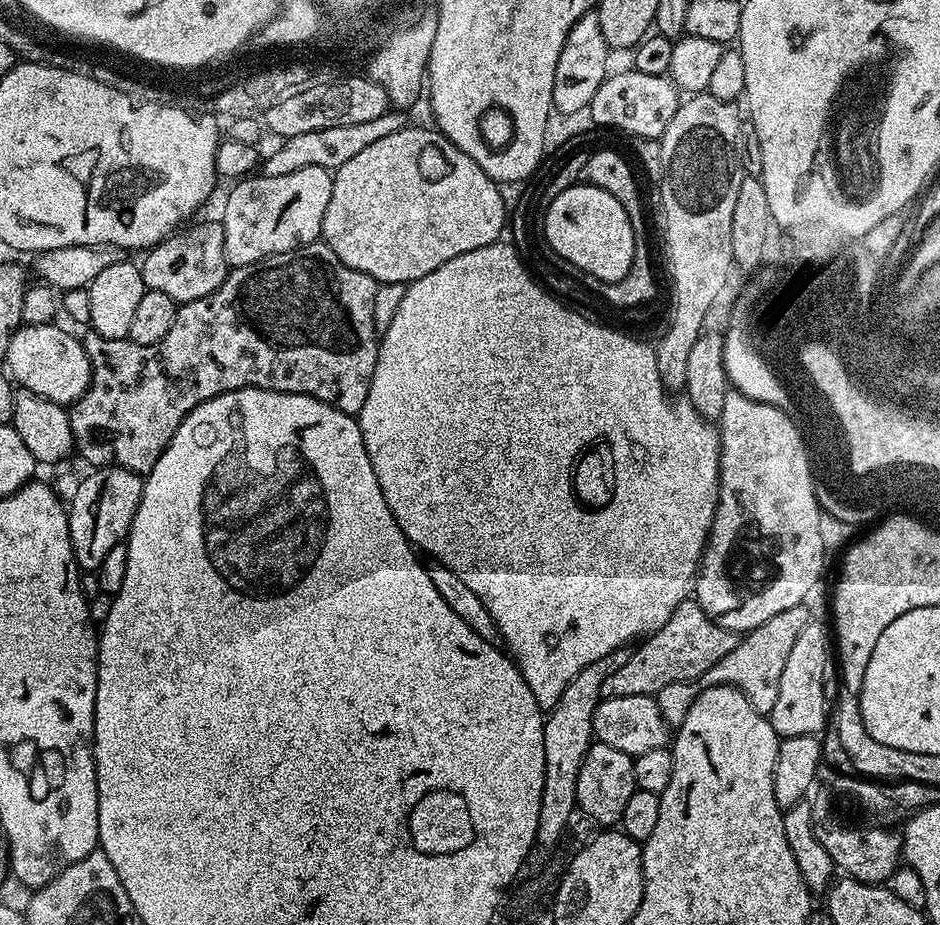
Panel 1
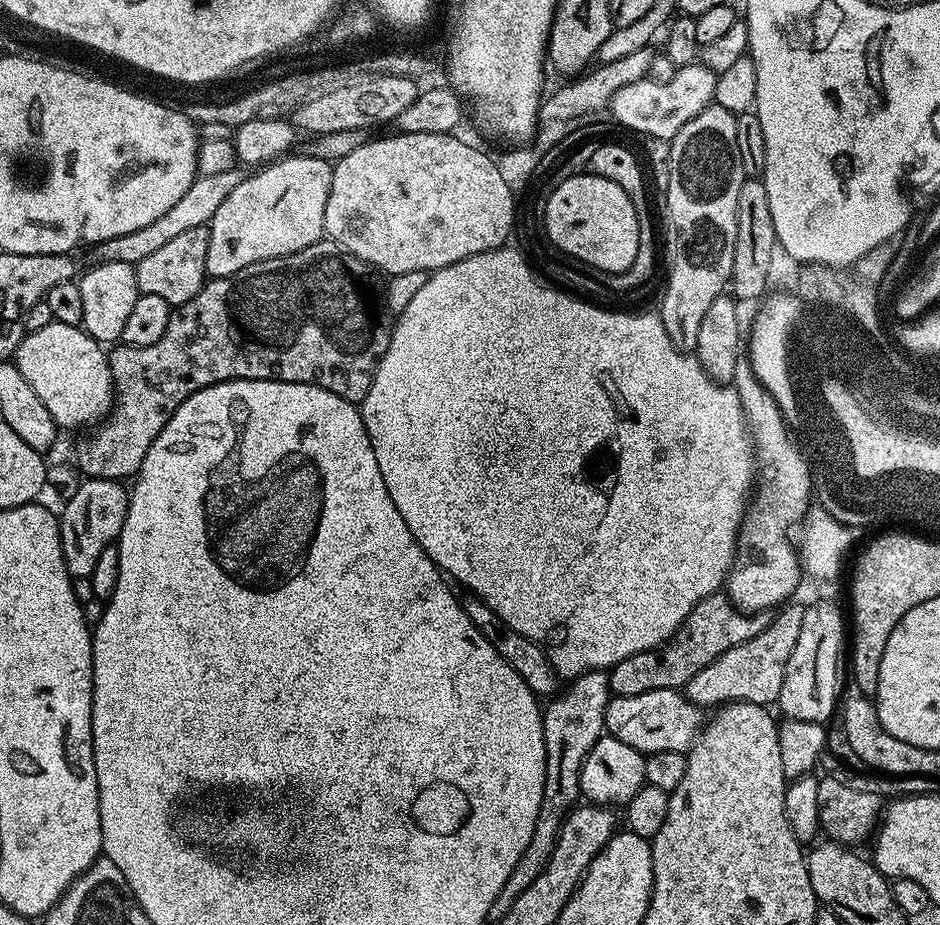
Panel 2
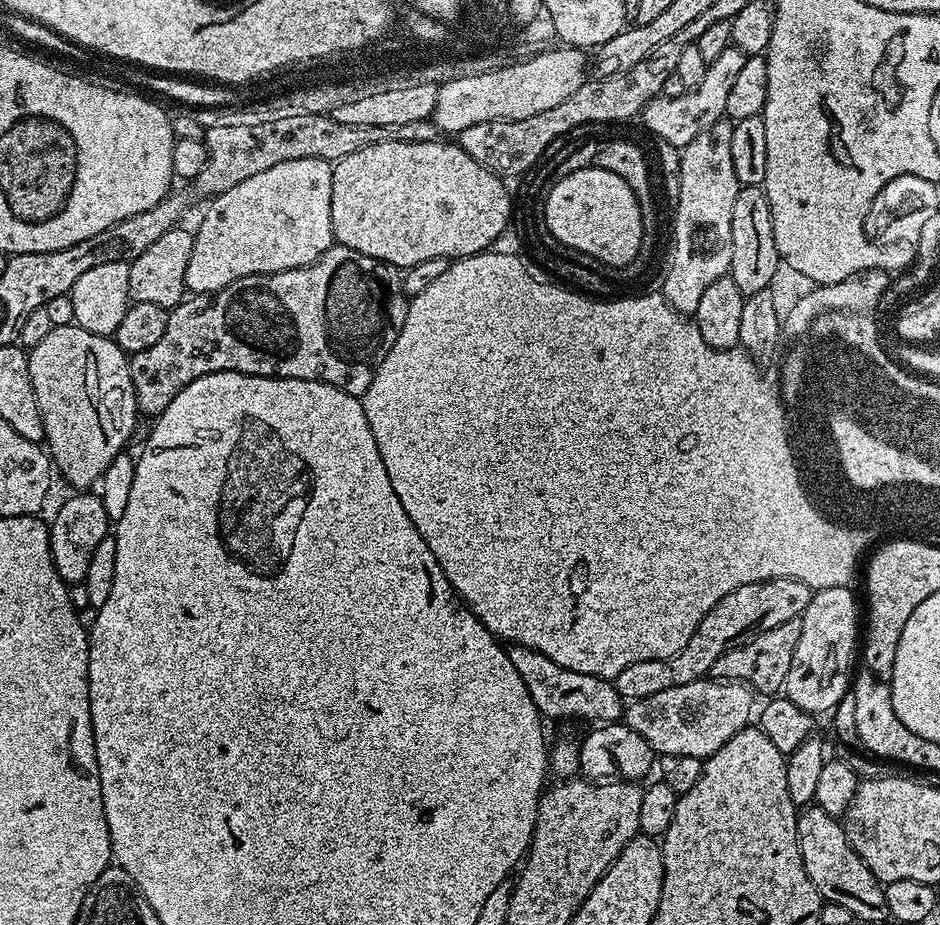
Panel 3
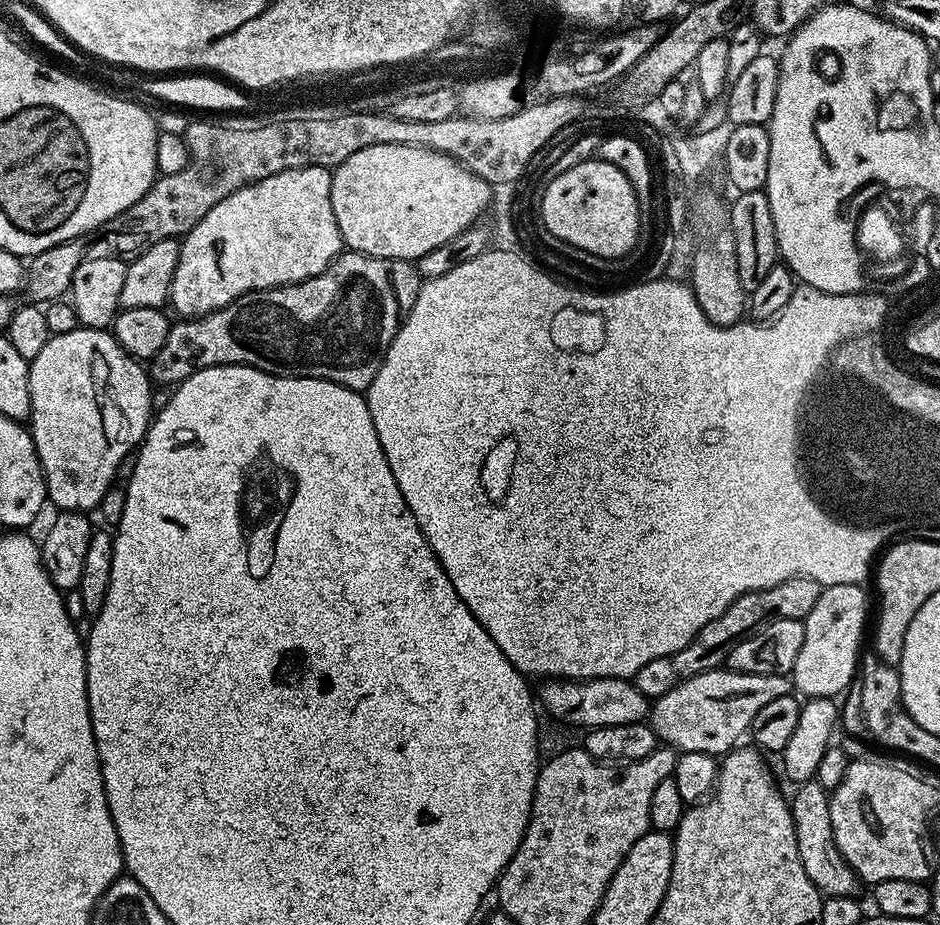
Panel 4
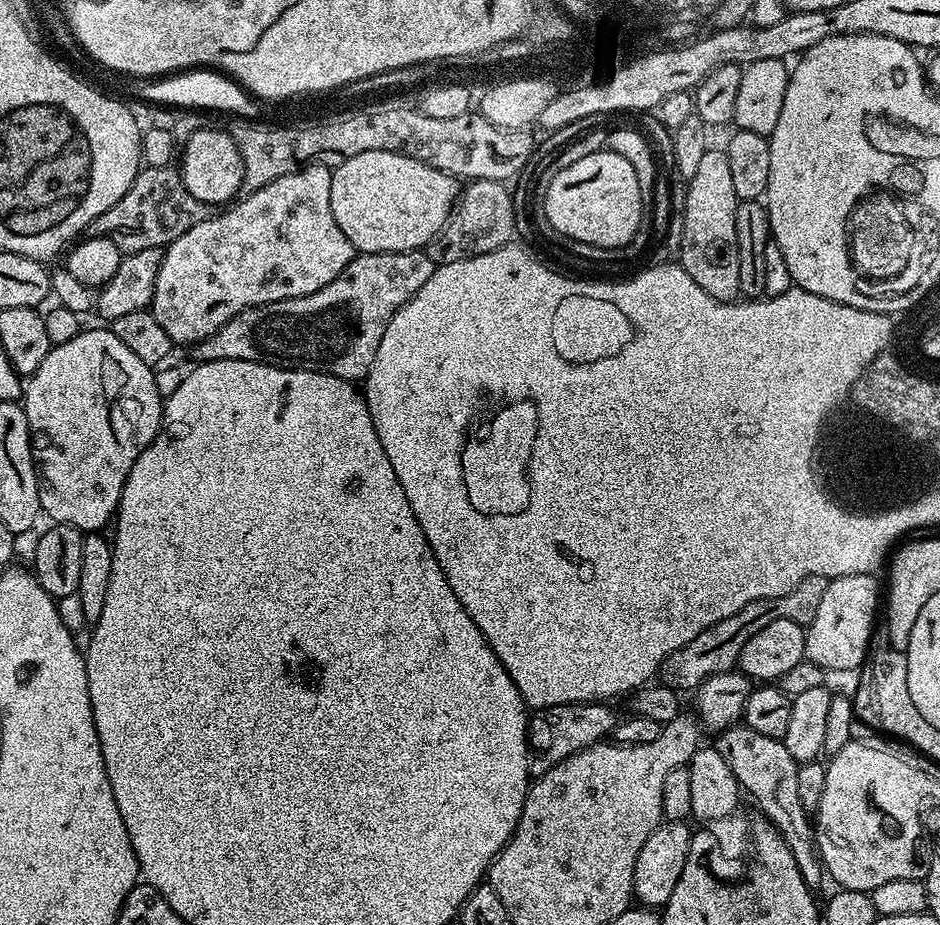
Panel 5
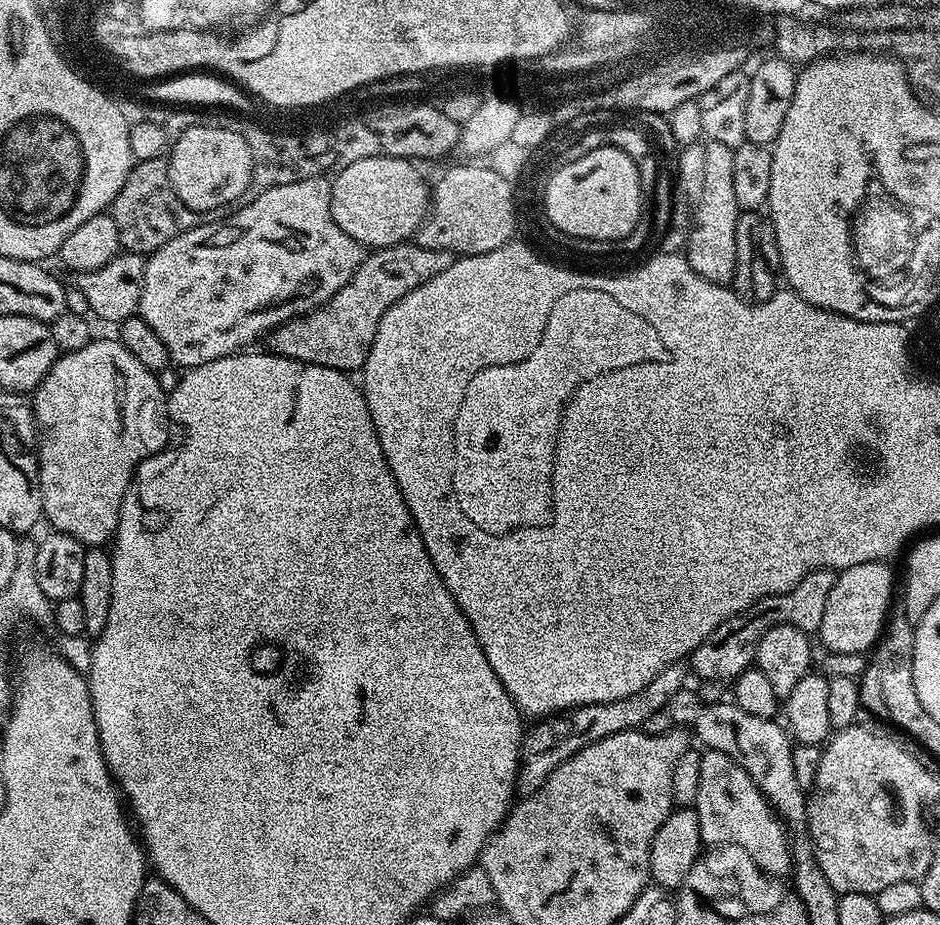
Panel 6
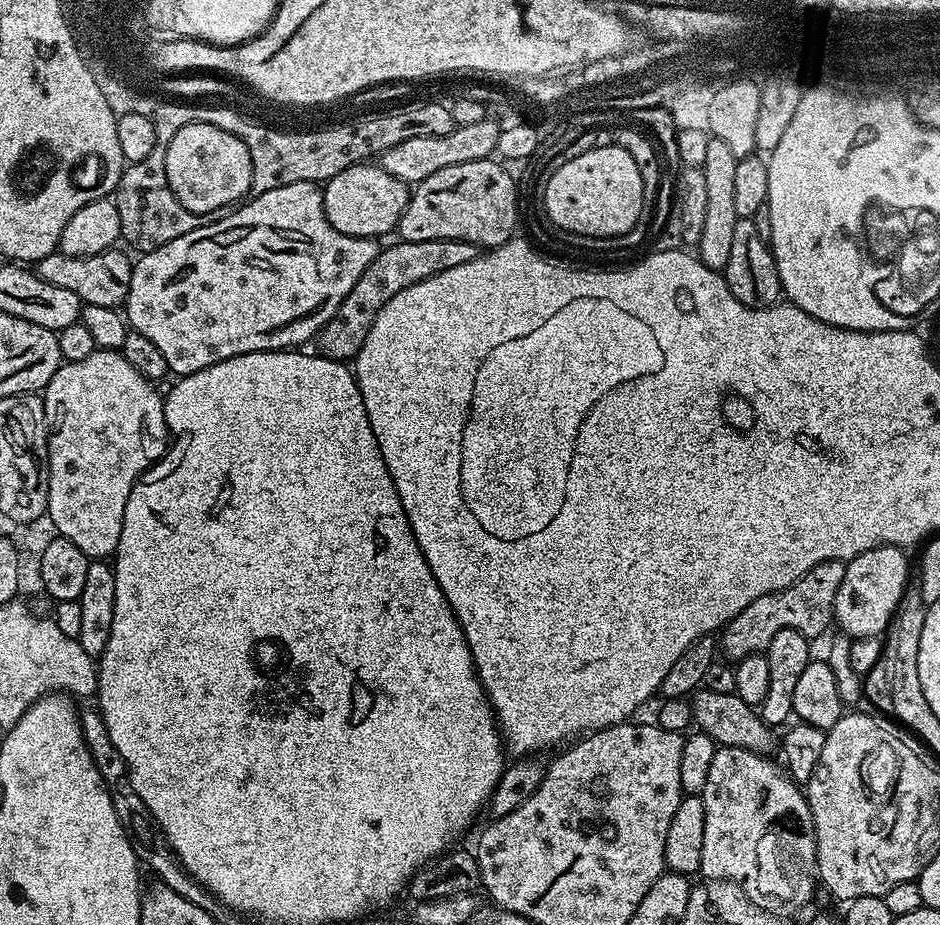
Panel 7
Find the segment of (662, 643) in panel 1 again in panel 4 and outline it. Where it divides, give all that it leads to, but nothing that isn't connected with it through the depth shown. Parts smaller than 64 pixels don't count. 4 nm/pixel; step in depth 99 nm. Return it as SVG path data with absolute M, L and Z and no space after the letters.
M795 576L778 586L742 594L723 614L714 618L714 622L706 622L706 626L698 630L696 637L685 648L669 656L654 658L654 662L646 662L646 666L642 666L642 670L638 670L634 677L636 688L642 690L644 696L655 698L698 674L719 669L727 661L730 650L738 646L738 642L761 632L770 622L782 618L805 620L810 610L814 610L814 602L818 602L821 591L822 585L814 578Z

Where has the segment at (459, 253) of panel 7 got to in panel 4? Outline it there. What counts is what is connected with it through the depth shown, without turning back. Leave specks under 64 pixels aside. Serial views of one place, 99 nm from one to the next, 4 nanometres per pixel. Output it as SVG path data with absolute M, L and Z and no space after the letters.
M351 250L341 251L322 274L297 284L248 292L234 302L205 316L180 318L173 323L162 350L150 362L150 376L157 385L175 386L186 378L214 366L241 364L276 376L309 376L329 380L363 393L374 382L396 329L402 323L402 308L396 301L389 261Z

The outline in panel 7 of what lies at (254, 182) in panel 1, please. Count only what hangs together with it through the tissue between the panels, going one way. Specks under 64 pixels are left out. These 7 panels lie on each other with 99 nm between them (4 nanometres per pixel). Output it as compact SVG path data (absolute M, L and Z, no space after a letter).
M294 182L294 186L278 186L278 190L270 190L253 195L253 200L241 203L229 216L224 216L221 220L213 219L206 226L198 230L190 230L190 234L182 234L174 238L174 242L166 242L166 246L158 246L153 252L143 253L132 266L132 277L130 278L130 290L128 298L124 301L122 308L126 313L127 327L131 331L142 334L145 338L150 338L154 346L158 346L158 351L166 357L166 366L169 373L177 377L189 376L198 370L206 370L206 366L214 366L218 362L226 362L226 358L234 358L242 354L251 352L278 352L281 350L296 350L308 339L319 337L321 328L334 318L338 306L354 290L354 282L362 278L362 274L374 262L378 251L378 244L375 239L366 236L347 236L334 226L326 218L324 209L324 194L320 184L310 182Z

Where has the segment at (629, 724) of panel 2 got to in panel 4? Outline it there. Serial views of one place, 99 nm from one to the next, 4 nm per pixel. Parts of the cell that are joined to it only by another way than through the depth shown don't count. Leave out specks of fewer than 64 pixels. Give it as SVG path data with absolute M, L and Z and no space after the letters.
M731 670L703 672L655 697L650 708L650 723L665 745L680 752L705 752L720 758L732 751L749 735L752 719L766 702L793 691L788 676L742 674Z

